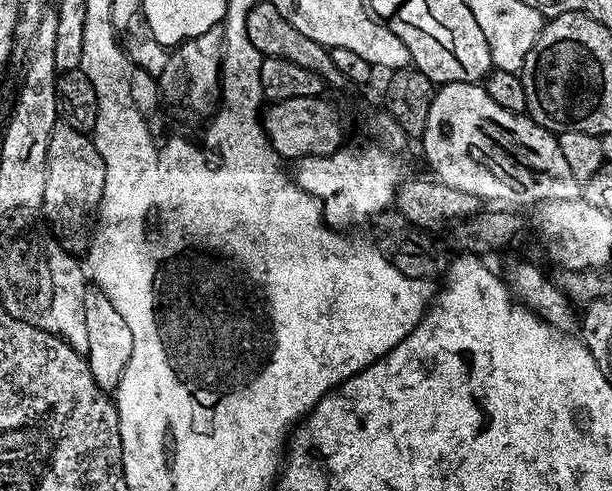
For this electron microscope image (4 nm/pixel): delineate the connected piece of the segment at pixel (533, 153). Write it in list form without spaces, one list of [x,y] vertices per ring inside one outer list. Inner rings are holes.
[[[444,83],[441,84],[434,92],[434,100],[432,101],[432,109],[428,109],[428,125],[424,129],[424,133],[420,136],[422,143],[422,151],[426,154],[426,163],[431,167],[433,178],[438,182],[448,185],[452,189],[462,191],[466,195],[472,195],[479,201],[491,199],[494,205],[509,205],[514,209],[522,209],[518,207],[529,208],[531,205],[540,203],[551,203],[552,201],[568,201],[569,199],[579,198],[580,180],[572,177],[572,169],[568,169],[568,161],[564,158],[564,153],[560,153],[560,145],[558,144],[558,136],[555,132],[546,130],[539,123],[534,122],[529,115],[523,113],[517,115],[508,109],[500,109],[500,105],[496,105],[496,101],[492,101],[492,97],[488,97],[485,86],[477,83]]]

